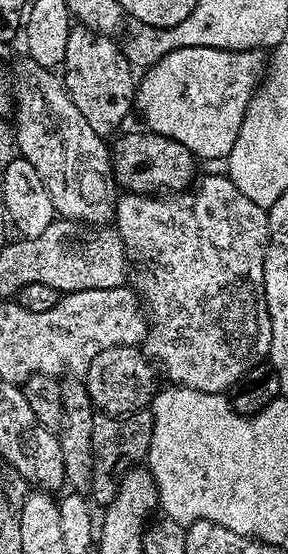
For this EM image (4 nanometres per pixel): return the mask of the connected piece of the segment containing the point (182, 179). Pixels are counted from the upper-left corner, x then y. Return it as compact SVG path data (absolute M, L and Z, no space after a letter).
M149 130L142 132L123 131L118 141L112 144L112 172L119 185L127 184L125 187L131 192L143 194L173 194L189 189L195 183L194 160L195 153L189 152L184 145L167 136L161 136Z

